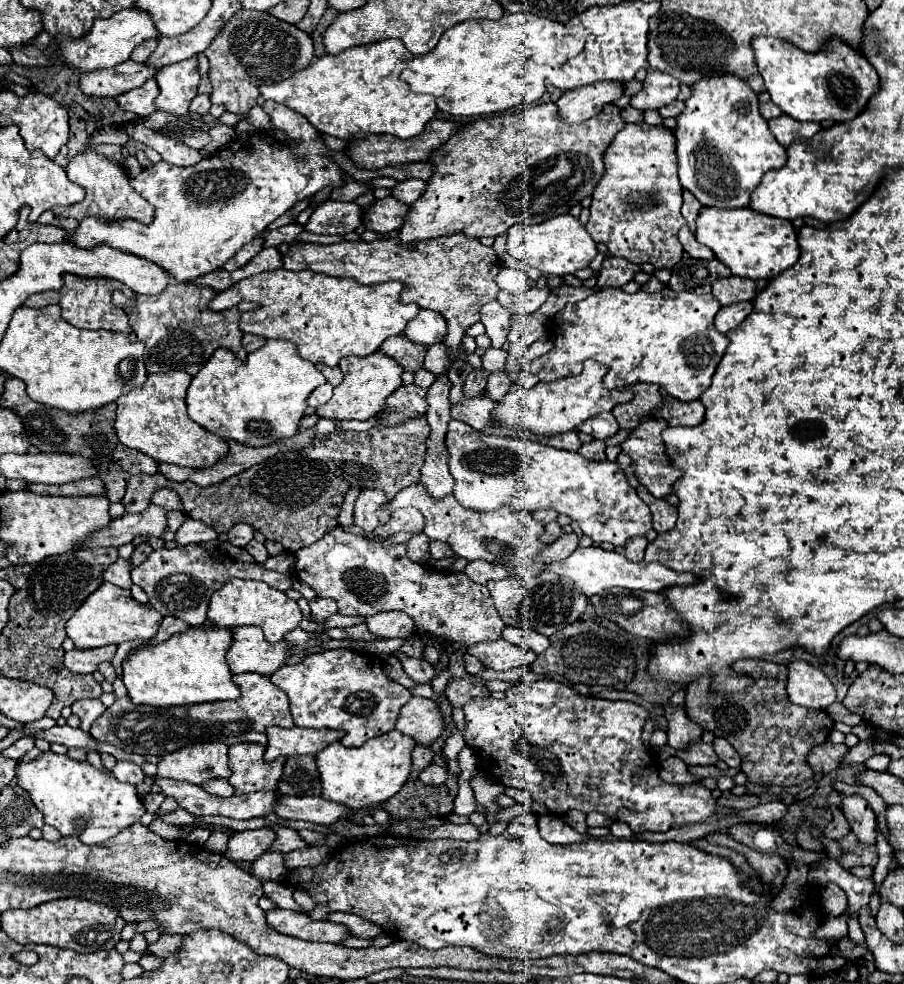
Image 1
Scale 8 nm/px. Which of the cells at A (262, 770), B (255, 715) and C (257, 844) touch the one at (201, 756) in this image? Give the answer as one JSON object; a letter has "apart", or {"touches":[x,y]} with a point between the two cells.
{"A":{"touches":[228,763]},"B":{"touches":[197,742]},"C":"apart"}

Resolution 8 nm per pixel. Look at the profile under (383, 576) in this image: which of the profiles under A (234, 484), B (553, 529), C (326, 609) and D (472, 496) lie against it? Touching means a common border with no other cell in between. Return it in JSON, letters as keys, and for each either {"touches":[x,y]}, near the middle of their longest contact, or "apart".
{"A":{"touches":[316,541]},"B":"apart","C":{"touches":[332,598]},"D":"apart"}

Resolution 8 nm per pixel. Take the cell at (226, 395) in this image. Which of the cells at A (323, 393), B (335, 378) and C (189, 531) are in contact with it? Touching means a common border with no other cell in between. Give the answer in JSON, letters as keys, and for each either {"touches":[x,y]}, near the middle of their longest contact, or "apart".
{"A":{"touches":[312,391]},"B":{"touches":[321,372]},"C":"apart"}

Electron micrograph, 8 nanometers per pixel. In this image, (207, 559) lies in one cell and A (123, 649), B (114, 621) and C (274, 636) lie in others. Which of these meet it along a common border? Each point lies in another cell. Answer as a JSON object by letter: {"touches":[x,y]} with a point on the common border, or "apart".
{"A":"apart","B":{"touches":[156,609]},"C":{"touches":[240,578]}}

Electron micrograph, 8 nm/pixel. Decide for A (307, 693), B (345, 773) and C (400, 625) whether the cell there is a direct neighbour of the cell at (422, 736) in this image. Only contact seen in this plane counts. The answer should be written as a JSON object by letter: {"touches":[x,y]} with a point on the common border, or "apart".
{"A":{"touches":[400,709]},"B":{"touches":[406,734]},"C":"apart"}

